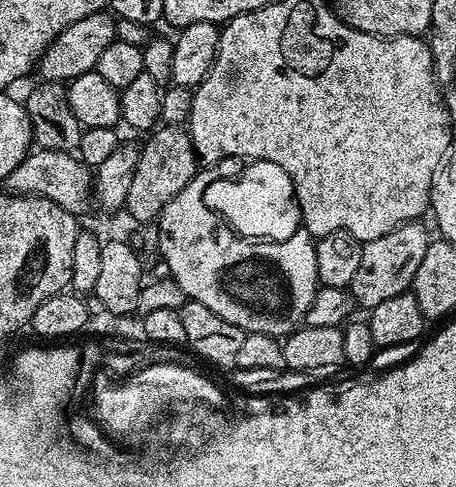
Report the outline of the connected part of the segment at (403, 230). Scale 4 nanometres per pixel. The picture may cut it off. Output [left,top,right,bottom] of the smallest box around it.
[348,222,431,309]

